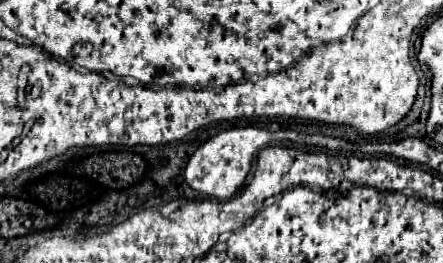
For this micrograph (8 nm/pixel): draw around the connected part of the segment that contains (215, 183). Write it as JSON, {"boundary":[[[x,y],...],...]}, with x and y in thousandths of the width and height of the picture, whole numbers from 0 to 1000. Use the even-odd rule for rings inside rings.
{"boundary":[[[573,479],[524,487],[524,494],[510,494],[510,502],[497,502],[497,510],[479,517],[474,532],[465,532],[433,586],[433,601],[424,608],[415,677],[420,677],[429,715],[438,715],[438,722],[447,722],[465,745],[479,745],[479,753],[492,753],[492,760],[519,760],[551,707],[551,684],[564,654],[573,593],[605,540],[609,540],[609,510],[596,502],[596,494],[582,494]]]}

